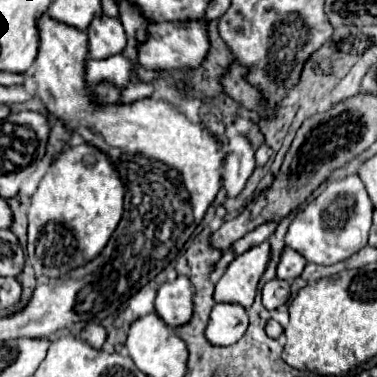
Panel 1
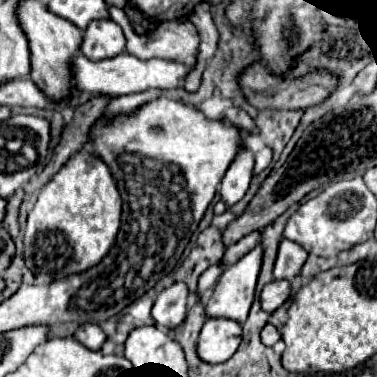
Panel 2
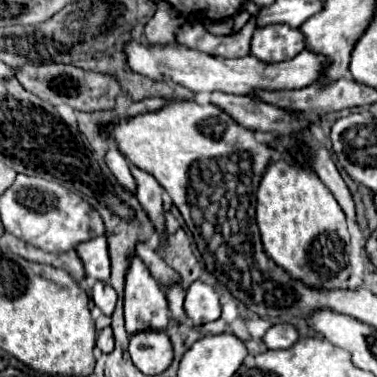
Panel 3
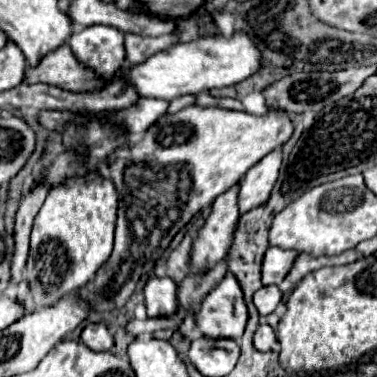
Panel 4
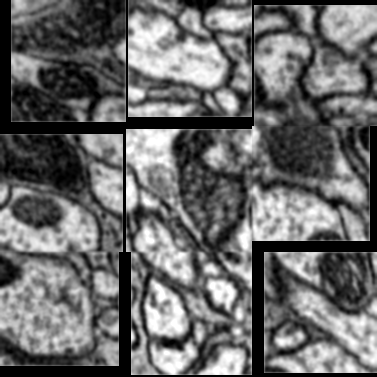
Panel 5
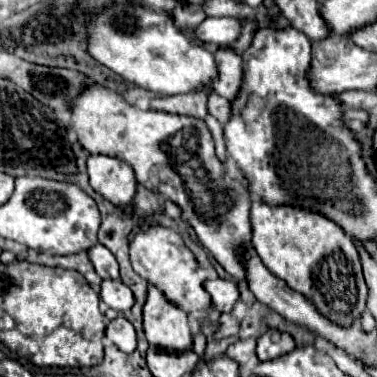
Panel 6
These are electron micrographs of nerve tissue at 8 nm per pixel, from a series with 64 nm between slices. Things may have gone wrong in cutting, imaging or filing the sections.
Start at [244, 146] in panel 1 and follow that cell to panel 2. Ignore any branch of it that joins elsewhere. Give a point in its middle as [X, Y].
[233, 189]

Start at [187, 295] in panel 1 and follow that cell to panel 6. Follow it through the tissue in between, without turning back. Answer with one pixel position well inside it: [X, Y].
[223, 292]

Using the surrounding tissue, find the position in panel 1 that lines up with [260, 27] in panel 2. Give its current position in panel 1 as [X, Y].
[258, 35]

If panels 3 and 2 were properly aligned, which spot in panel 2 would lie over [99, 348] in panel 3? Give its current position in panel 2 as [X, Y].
[273, 342]

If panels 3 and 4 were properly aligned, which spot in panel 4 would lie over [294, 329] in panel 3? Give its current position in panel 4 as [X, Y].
[84, 328]

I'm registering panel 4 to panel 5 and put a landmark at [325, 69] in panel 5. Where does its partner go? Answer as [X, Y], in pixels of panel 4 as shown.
[55, 64]

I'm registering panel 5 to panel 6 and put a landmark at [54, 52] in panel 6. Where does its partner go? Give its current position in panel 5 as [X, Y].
[64, 48]

